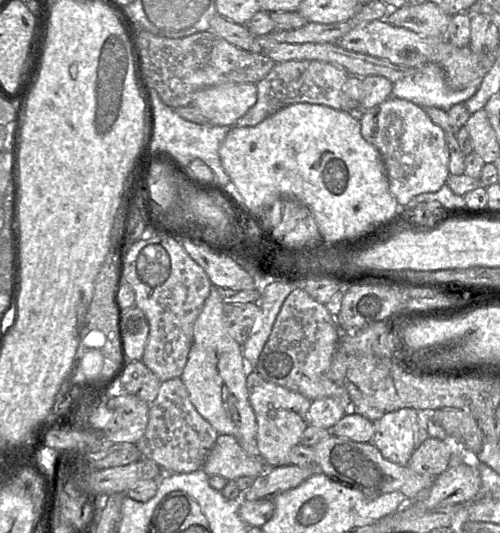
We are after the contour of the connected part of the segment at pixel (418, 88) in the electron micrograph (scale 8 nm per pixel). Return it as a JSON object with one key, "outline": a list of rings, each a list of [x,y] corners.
{"outline":[[[429,62],[429,63],[424,64],[422,67],[411,67],[411,68],[416,68],[415,73],[393,83],[393,88],[392,88],[390,97],[408,100],[423,108],[437,107],[446,112],[453,105],[458,104],[458,103],[464,103],[469,98],[471,98],[478,91],[478,89],[480,88],[480,85],[482,83],[482,80],[483,80],[483,78],[477,78],[474,81],[472,81],[468,87],[466,87],[462,90],[459,90],[459,91],[453,91],[448,88],[448,86],[445,82],[445,73],[438,64]]]}

